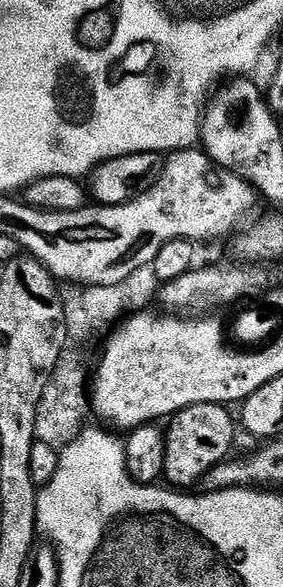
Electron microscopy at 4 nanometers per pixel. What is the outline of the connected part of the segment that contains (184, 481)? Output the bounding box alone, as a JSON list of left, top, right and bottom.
[162,403,238,491]

